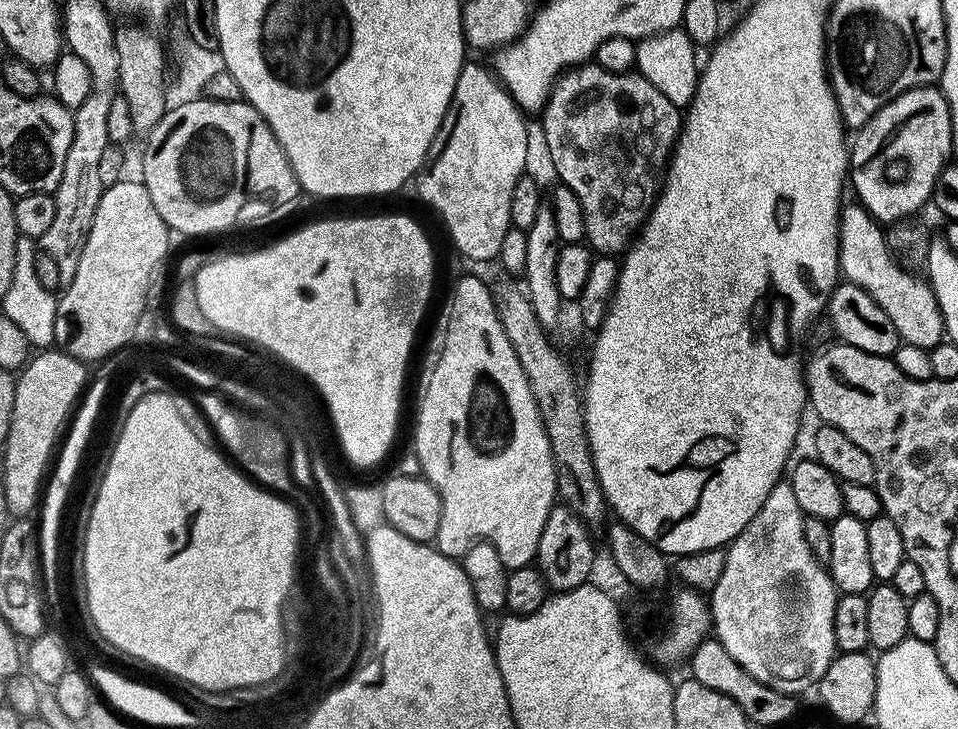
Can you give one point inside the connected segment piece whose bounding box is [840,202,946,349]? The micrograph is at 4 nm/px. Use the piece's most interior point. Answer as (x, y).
(865, 260)

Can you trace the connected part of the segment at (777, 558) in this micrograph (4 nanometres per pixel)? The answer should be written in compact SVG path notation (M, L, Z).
M782 478L770 490L770 498L762 502L762 510L727 545L726 566L718 586L710 593L712 627L715 639L758 682L779 692L801 694L808 687L819 685L820 679L838 655L836 646L836 601L838 589L827 567L817 560L804 537L804 511L798 506L794 486Z

